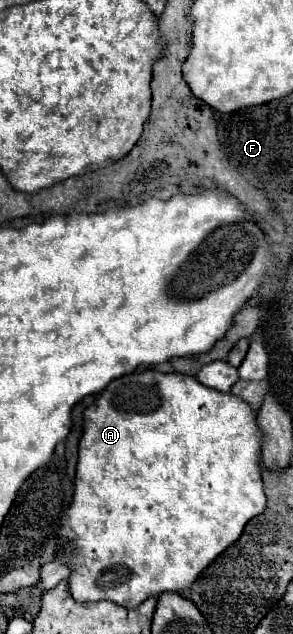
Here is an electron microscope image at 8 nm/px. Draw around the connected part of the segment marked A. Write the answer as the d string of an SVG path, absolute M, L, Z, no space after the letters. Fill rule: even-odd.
M144 370L144 372L124 374L112 380L100 392L96 402L84 410L84 434L80 438L80 454L78 454L78 466L76 466L76 478L74 478L74 496L72 496L72 502L66 510L66 518L58 532L60 548L56 548L56 560L72 566L72 574L68 578L68 590L72 598L78 604L110 600L124 608L136 608L150 596L158 596L162 592L180 592L192 586L192 582L202 574L202 570L220 552L224 552L232 542L236 542L236 538L240 538L246 522L258 516L266 508L266 496L264 496L262 476L260 476L260 466L258 466L260 446L262 446L262 432L256 424L256 412L252 412L252 408L248 408L244 402L240 402L240 398L232 394L224 394L208 386L202 386L194 376L186 376L178 372L162 374L156 370ZM62 536L68 540L64 544L66 558L62 558Z

